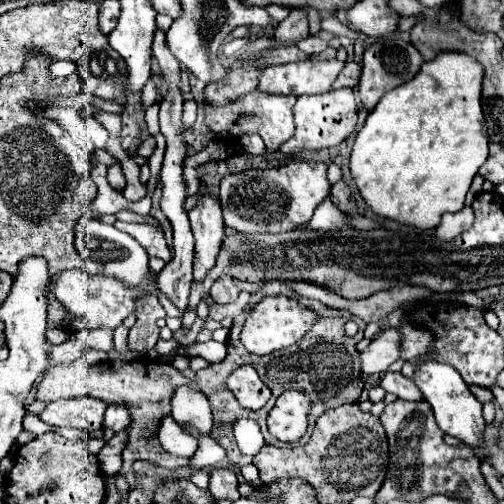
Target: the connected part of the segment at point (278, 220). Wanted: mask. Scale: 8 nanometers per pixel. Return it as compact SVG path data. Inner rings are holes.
M291 161L273 169L249 169L227 173L221 179L221 209L227 227L243 233L281 233L305 227L315 207L329 195L327 163Z

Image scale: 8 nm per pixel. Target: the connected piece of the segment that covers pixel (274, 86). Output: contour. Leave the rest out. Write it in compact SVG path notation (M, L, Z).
M297 61L269 65L261 73L259 89L281 95L317 95L329 91L345 63L333 61Z

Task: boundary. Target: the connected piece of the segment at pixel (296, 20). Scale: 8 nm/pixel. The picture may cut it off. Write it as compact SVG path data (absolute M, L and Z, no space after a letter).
M291 9L289 17L277 25L275 39L281 43L291 43L291 41L301 41L305 37L309 37L307 9Z

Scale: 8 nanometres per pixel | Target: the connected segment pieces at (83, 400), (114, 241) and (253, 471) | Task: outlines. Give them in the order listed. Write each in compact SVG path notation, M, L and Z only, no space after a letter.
M77 397L47 403L37 417L51 427L77 427L95 433L103 427L105 409L105 401L97 401L95 397Z
M89 215L81 217L77 223L77 233L75 233L75 245L81 253L83 259L91 259L91 261L101 261L101 263L111 263L115 265L115 271L119 267L119 279L123 281L123 285L127 287L141 287L143 291L153 291L155 285L149 279L149 257L147 251L127 233L115 229L113 225L105 225L99 223L95 219L91 219Z
M253 463L243 465L243 467L241 467L241 473L243 473L243 477L245 477L245 481L247 481L249 485L259 485L259 483L261 483L261 481L259 481L259 471L257 471L257 467L255 467Z

